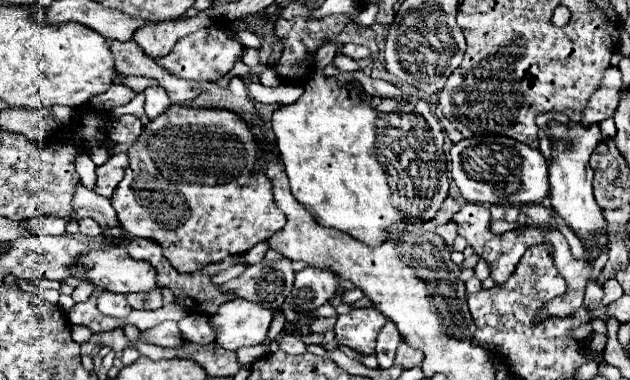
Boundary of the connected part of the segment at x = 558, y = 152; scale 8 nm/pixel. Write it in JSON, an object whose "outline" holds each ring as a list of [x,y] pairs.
{"outline":[[[551,122],[549,130],[553,136],[559,140],[553,142],[553,160],[549,164],[549,198],[551,206],[555,210],[555,216],[563,218],[567,226],[575,232],[575,236],[583,242],[583,248],[587,252],[587,262],[593,262],[603,248],[607,248],[607,236],[609,236],[609,226],[607,220],[603,218],[603,210],[597,206],[593,198],[593,170],[589,166],[589,156],[595,150],[595,146],[601,142],[601,130],[599,126],[585,128],[581,124],[557,124]]]}

